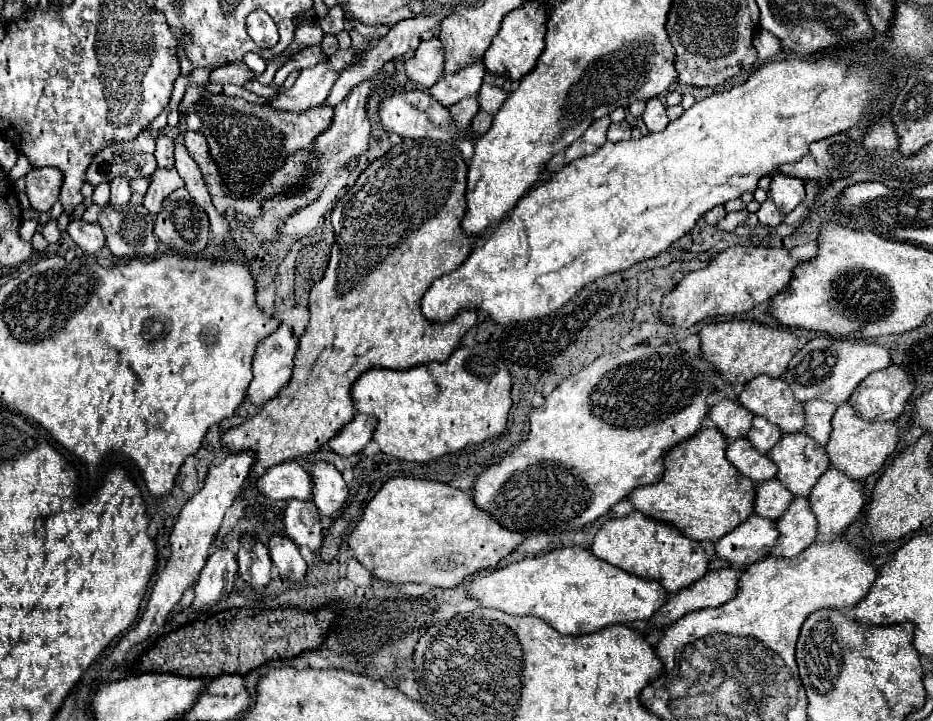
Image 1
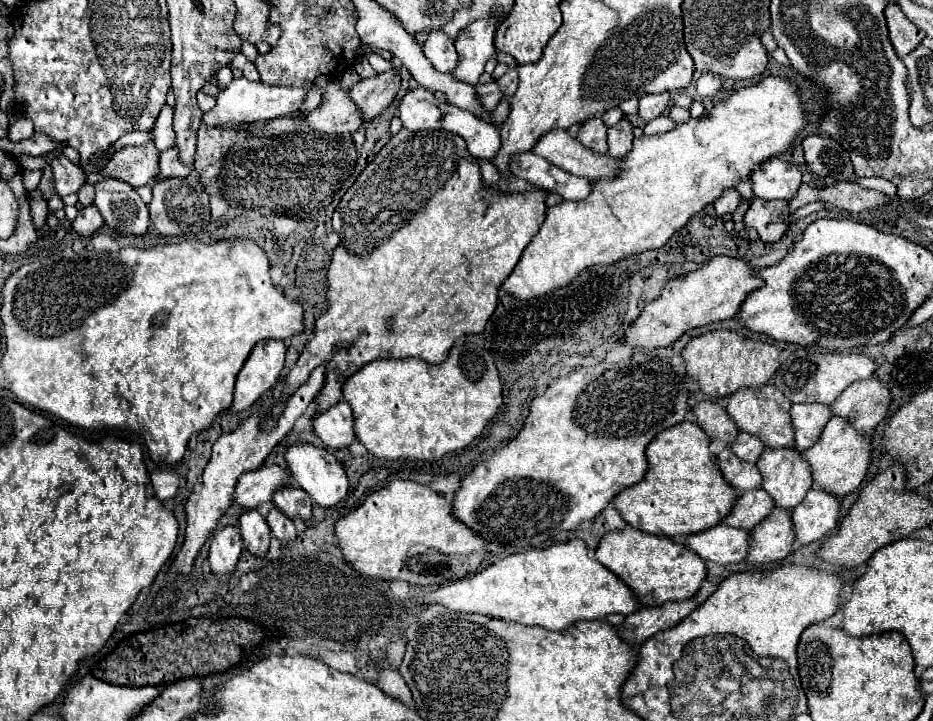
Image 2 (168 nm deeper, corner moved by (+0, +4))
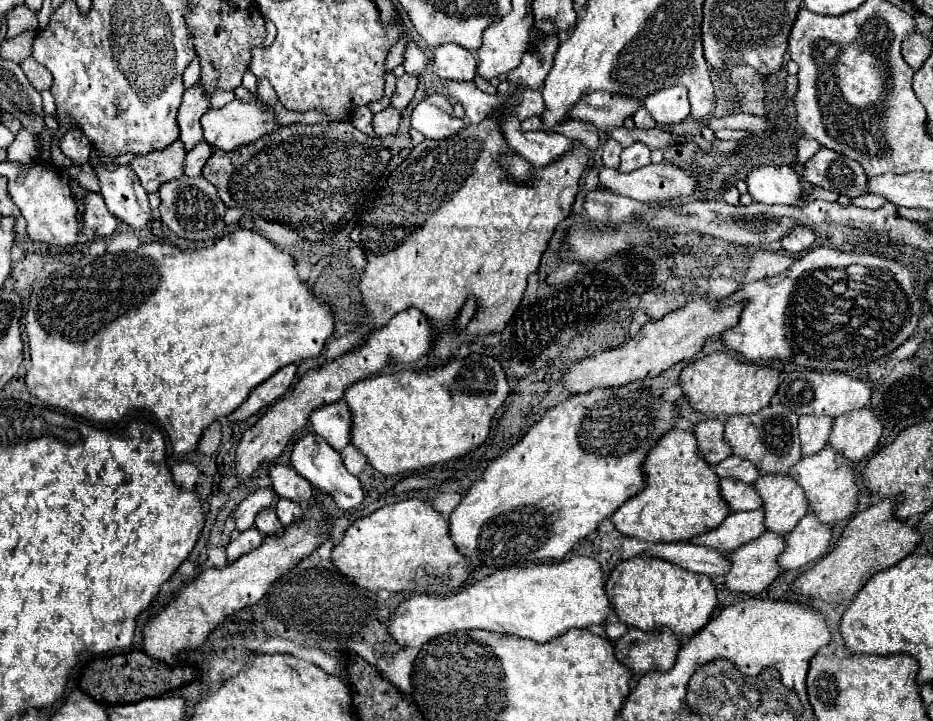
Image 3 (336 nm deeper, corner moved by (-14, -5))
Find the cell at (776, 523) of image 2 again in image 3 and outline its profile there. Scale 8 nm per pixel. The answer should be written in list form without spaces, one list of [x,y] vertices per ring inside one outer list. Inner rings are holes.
[[[763,533],[761,537],[757,537],[755,541],[739,547],[737,551],[731,551],[727,555],[731,567],[725,573],[725,585],[729,591],[737,591],[737,593],[751,593],[757,595],[761,593],[765,587],[769,587],[775,577],[781,573],[779,565],[775,565],[775,557],[779,557],[779,553],[783,551],[783,537],[775,537],[775,533]]]

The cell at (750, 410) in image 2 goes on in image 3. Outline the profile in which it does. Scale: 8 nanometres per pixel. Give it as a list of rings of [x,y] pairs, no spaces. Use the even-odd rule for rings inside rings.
[[[783,405],[765,407],[755,415],[733,415],[725,423],[723,433],[725,443],[731,447],[733,455],[749,459],[761,475],[787,475],[787,471],[801,459],[797,415],[787,411]]]

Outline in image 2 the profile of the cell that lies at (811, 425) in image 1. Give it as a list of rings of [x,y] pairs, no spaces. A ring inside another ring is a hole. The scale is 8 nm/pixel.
[[[803,402],[791,406],[791,418],[793,418],[793,430],[795,430],[795,446],[803,452],[811,448],[819,438],[821,430],[829,422],[831,408],[819,402]]]

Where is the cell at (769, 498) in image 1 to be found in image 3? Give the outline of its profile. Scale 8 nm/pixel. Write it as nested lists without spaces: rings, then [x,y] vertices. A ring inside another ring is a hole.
[[[755,509],[747,513],[731,513],[719,527],[693,537],[691,543],[705,545],[723,553],[731,553],[741,545],[753,541],[761,533],[765,533],[763,509]]]

